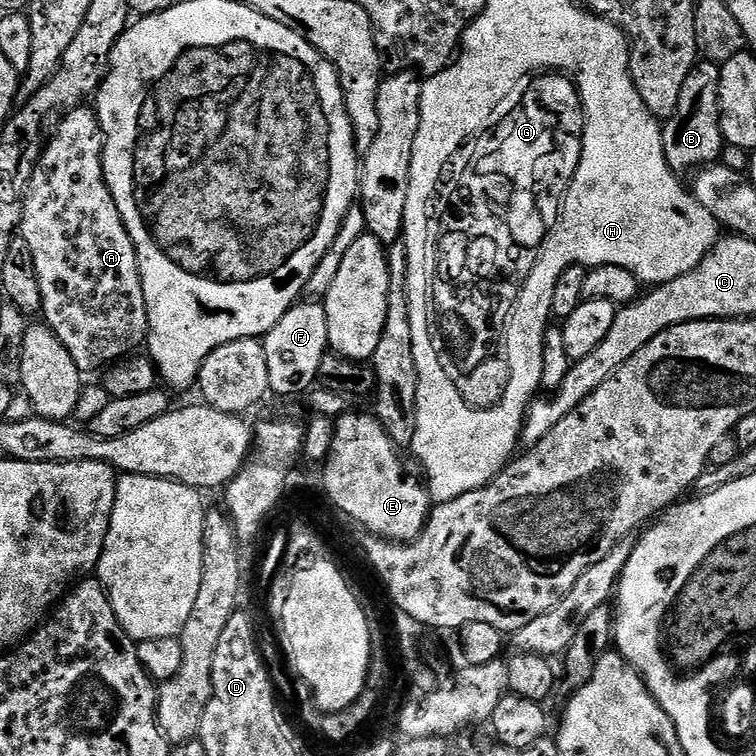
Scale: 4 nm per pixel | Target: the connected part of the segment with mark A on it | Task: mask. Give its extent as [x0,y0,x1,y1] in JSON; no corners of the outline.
[18,106,148,374]

